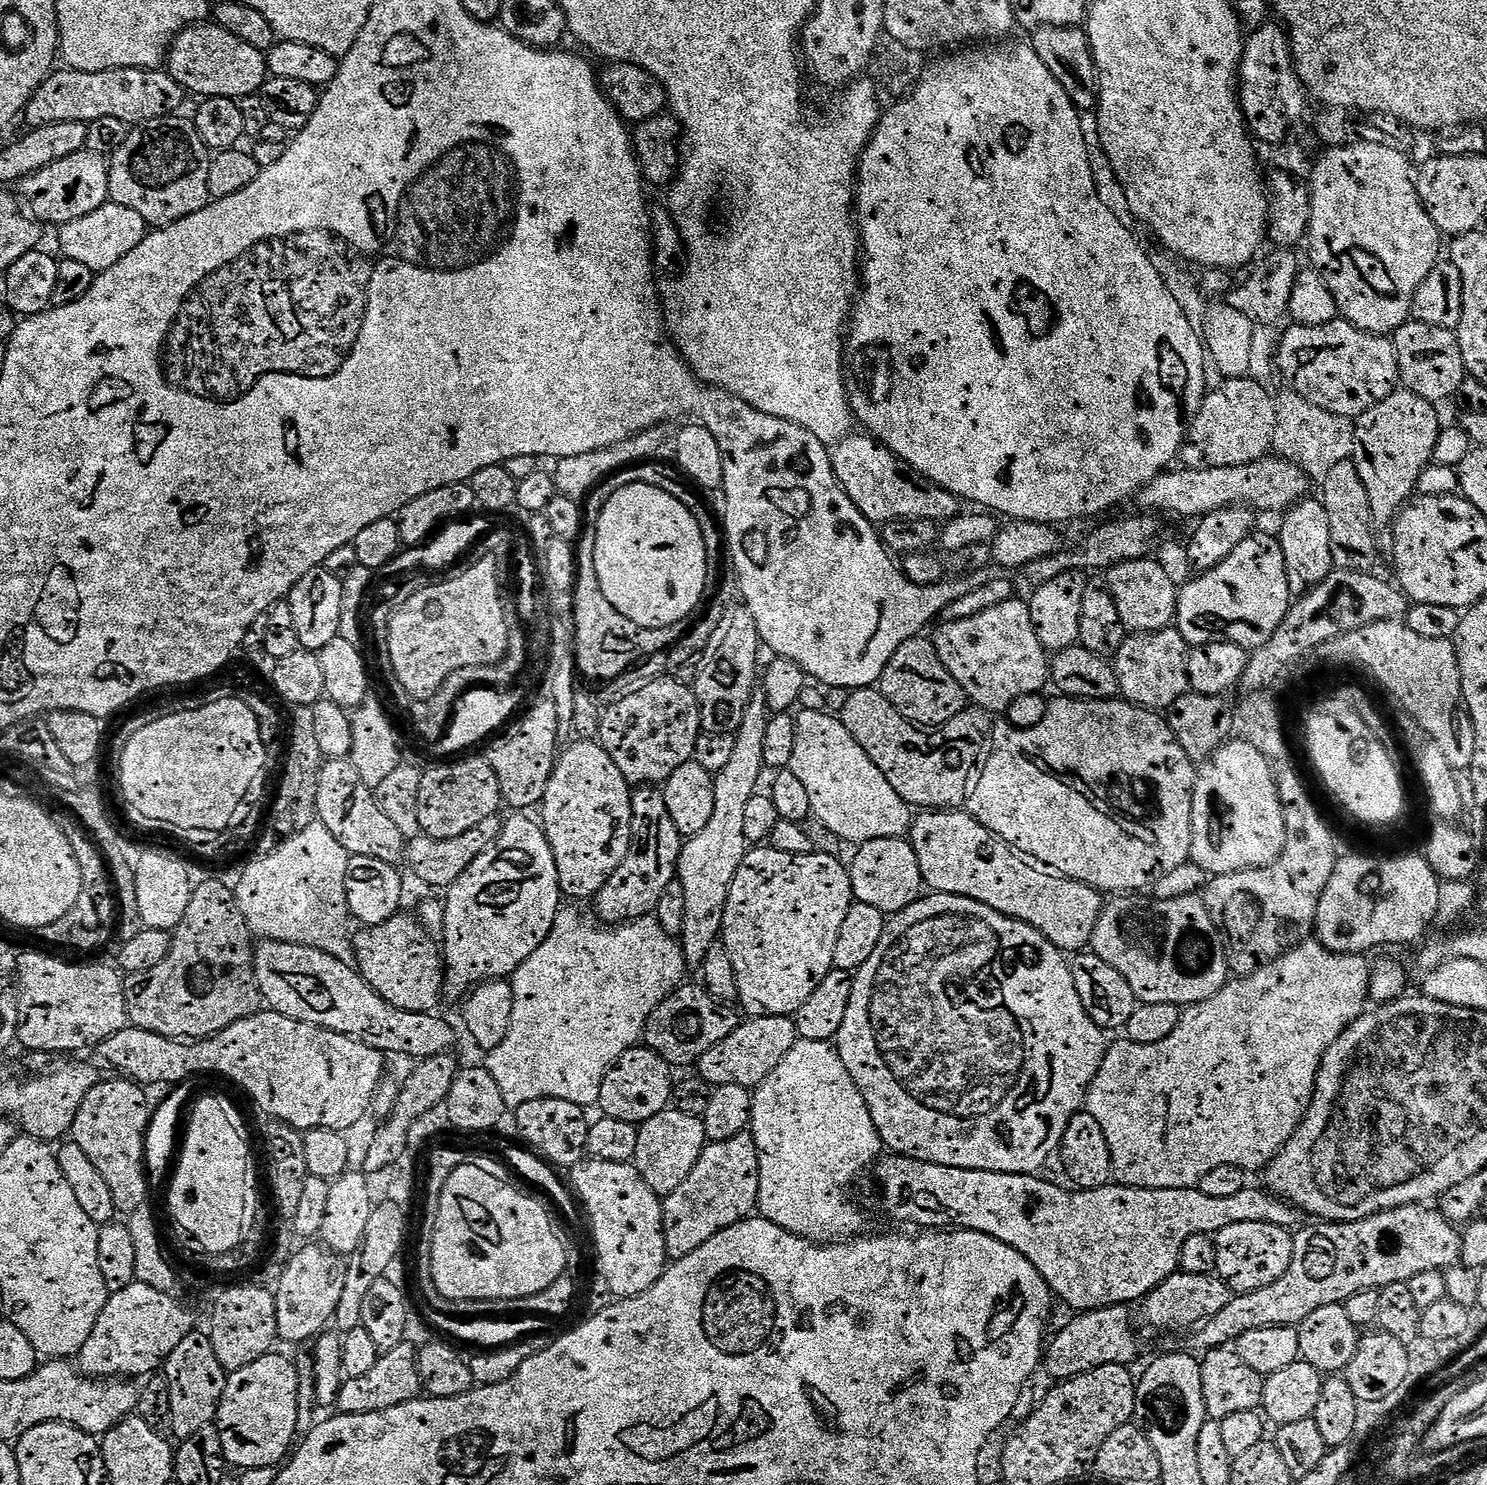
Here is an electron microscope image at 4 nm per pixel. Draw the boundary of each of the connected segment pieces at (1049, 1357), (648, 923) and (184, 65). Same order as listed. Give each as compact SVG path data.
M1117 1306L1073 1315L1076 1317L1053 1340L1051 1337L1046 1348L1046 1368L1048 1364L1048 1372L1053 1376L1053 1381L1073 1380L1075 1376L1084 1376L1107 1364L1131 1365L1131 1360L1136 1356L1136 1336L1124 1312L1127 1311Z
M561 907L560 911L556 913L554 926L550 930L546 942L542 942L542 946L538 946L538 950L534 950L534 954L530 954L530 958L526 958L526 962L522 962L522 966L518 966L518 970L510 978L512 993L514 994L514 1014L510 1018L510 1030L504 1041L494 1051L487 1053L486 1056L486 1060L488 1060L486 1061L487 1070L494 1078L494 1082L498 1082L498 1090L502 1090L505 1109L515 1110L526 1106L526 1102L538 1102L540 1098L560 1098L562 1102L574 1102L578 1107L585 1110L591 1109L591 1104L592 1107L599 1105L602 1082L608 1071L615 1066L618 1058L622 1058L622 1054L626 1054L631 1048L637 1047L641 1043L644 1027L650 1018L650 1014L654 1014L656 1007L683 984L680 974L686 968L684 949L680 947L677 937L671 936L656 921L656 918L644 916L631 924L605 926L593 919L589 913L588 917L586 913L579 912L576 908L579 907Z
M215 22L194 24L179 33L168 49L166 71L182 85L185 93L235 101L239 101L240 96L254 95L259 88L261 91L270 76L263 51L227 33Z

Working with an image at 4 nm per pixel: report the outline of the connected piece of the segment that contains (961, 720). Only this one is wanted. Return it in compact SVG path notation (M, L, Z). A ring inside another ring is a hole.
M875 687L857 688L849 691L847 696L848 701L845 702L844 709L838 712L838 719L858 742L858 746L862 746L862 750L871 758L874 766L882 770L886 782L894 786L896 793L908 805L916 810L956 810L967 801L974 769L990 751L990 737L994 724L993 721L988 721L991 720L989 713L983 708L969 706L950 722L927 732L902 719L888 703L881 699Z

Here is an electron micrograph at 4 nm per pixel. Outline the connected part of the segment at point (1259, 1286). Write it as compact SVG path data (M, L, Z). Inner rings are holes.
M1238 1222L1234 1226L1226 1226L1226 1230L1215 1233L1214 1236L1216 1246L1216 1268L1214 1271L1215 1275L1219 1277L1219 1279L1223 1280L1224 1283L1232 1289L1233 1293L1236 1294L1242 1292L1259 1293L1261 1290L1268 1290L1264 1289L1268 1287L1271 1289L1278 1282L1278 1278L1282 1278L1282 1274L1286 1274L1286 1270L1290 1266L1290 1262L1292 1261L1292 1238L1293 1233L1289 1231L1289 1229L1279 1228L1278 1226L1274 1226L1273 1224L1267 1224L1266 1222Z

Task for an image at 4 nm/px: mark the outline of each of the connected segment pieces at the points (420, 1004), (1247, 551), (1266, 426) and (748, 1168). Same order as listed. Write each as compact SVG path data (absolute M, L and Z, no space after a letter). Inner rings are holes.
M415 915L391 916L386 922L361 927L351 933L352 949L356 951L355 967L360 977L382 999L398 1010L435 1013L440 995L446 992L442 952L431 944L429 933L424 931Z
M1275 535L1247 536L1218 566L1209 572L1202 572L1191 577L1188 585L1179 589L1176 598L1175 627L1182 634L1182 638L1190 646L1211 644L1214 640L1228 640L1232 644L1245 650L1258 650L1278 630L1282 618L1286 618L1294 594L1288 589L1288 575L1284 565L1284 555L1280 549L1279 539Z
M1251 378L1243 379L1225 379L1220 385L1221 388L1216 388L1211 393L1210 391L1205 395L1202 402L1202 408L1198 411L1198 414L1190 420L1190 423L1186 428L1186 435L1184 443L1180 446L1179 459L1182 462L1184 468L1233 468L1234 466L1242 466L1243 464L1249 464L1255 460L1263 460L1272 452L1272 425L1274 423L1274 412L1272 416L1272 404L1268 401L1268 396L1265 389L1257 383L1257 381Z
M747 1131L737 1134L730 1140L718 1142L717 1144L708 1142L704 1145L704 1152L698 1158L698 1162L694 1166L694 1170L690 1170L690 1174L686 1178L686 1182L682 1182L682 1186L678 1186L678 1190L668 1193L663 1197L664 1206L664 1241L666 1242L666 1250L668 1251L669 1261L675 1262L686 1258L686 1254L694 1254L694 1250L698 1250L698 1246L702 1246L706 1242L710 1242L710 1238L714 1238L714 1234L724 1233L730 1226L734 1226L740 1220L749 1219L757 1211L757 1200L759 1198L759 1154L756 1149L756 1141L752 1139Z

